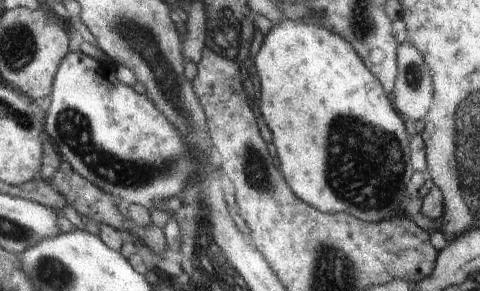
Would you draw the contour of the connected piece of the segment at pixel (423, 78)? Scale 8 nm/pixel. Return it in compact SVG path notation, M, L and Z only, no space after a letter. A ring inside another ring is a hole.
M412 44L397 46L397 77L390 96L396 112L405 120L423 120L431 107L433 84L428 64Z

